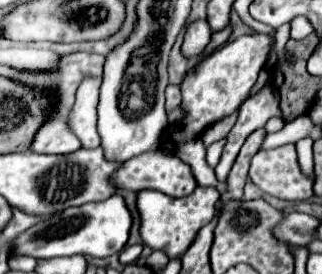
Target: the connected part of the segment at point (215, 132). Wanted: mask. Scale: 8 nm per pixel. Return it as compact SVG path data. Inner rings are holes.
M237 113L231 115L231 117L225 117L223 121L219 121L219 123L215 123L215 125L211 125L211 127L203 133L203 137L201 137L203 145L209 147L211 143L215 143L215 141L219 141L219 139L225 139L225 133L229 133L229 129L235 125L235 119L237 119Z

